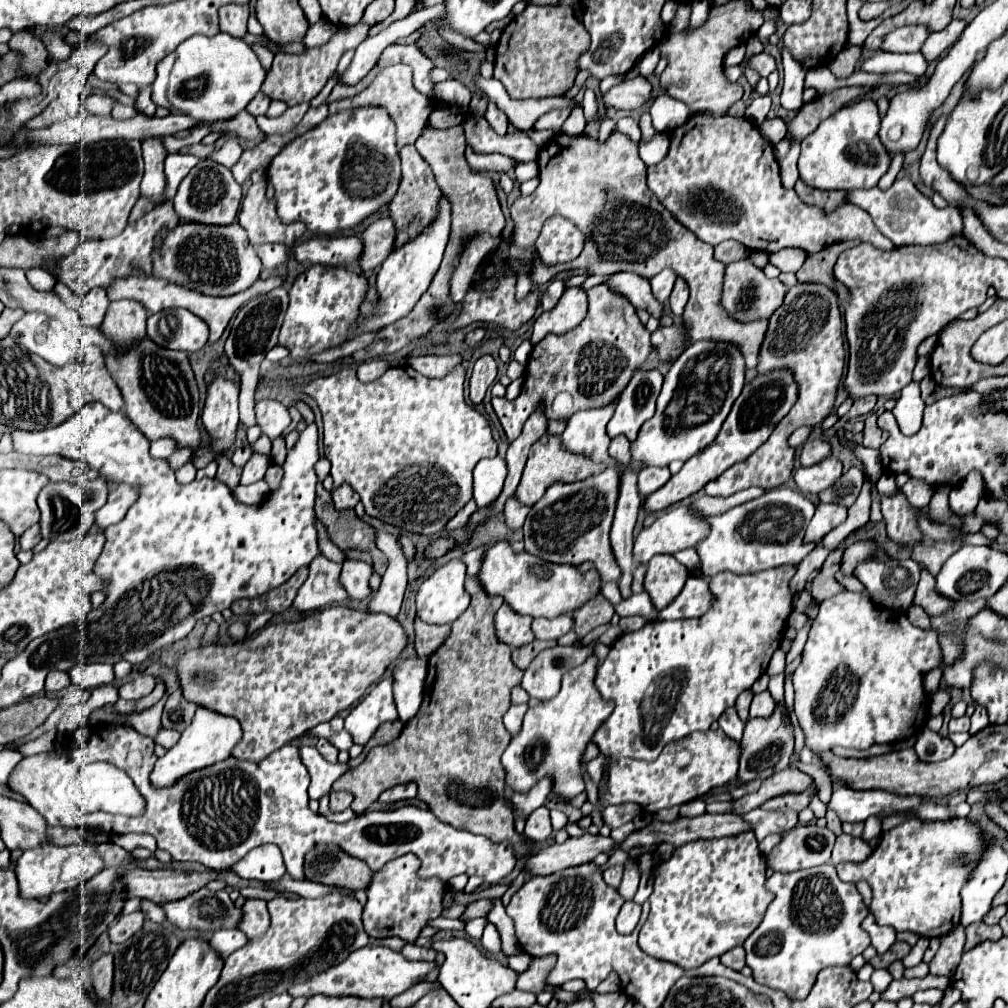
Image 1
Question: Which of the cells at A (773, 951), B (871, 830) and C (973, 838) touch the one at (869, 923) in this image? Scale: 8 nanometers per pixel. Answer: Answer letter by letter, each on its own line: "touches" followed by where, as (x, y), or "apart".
A: touches (865, 929)
B: apart
C: touches (882, 925)

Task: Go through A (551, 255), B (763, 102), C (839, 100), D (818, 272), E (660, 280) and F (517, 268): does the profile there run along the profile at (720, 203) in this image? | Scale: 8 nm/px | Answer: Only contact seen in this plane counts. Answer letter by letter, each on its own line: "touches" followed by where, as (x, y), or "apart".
A: apart
B: touches (750, 120)
C: touches (772, 153)
D: touches (834, 243)
E: apart
F: touches (673, 213)

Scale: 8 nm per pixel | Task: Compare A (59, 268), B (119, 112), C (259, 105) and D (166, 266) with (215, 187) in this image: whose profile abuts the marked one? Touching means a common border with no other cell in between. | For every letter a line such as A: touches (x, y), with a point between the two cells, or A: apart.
A: touches (175, 211)
B: apart
C: apart
D: touches (207, 223)

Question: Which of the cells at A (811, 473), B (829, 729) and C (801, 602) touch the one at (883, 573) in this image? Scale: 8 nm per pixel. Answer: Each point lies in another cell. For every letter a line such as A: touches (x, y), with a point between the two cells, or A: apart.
A: apart
B: touches (891, 609)
C: apart

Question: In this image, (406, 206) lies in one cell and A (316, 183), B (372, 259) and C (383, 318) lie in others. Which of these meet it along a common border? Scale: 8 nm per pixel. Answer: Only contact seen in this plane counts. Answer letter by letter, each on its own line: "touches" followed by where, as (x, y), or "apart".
A: touches (401, 177)
B: touches (395, 228)
C: touches (425, 223)

